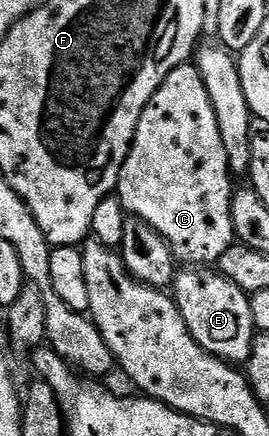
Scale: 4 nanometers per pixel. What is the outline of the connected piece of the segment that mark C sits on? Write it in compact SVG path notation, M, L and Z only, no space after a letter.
M185 64L174 68L170 76L154 92L154 96L146 104L142 116L136 125L132 148L124 157L124 163L120 169L120 179L116 182L115 193L118 195L120 203L124 205L125 211L133 218L146 220L150 228L154 228L166 240L166 244L171 248L173 256L180 264L216 264L219 263L222 252L234 244L232 232L232 221L230 220L230 203L234 186L231 186L233 177L230 175L228 161L226 160L226 148L222 148L222 134L218 132L218 118L214 116L214 104L210 104L210 92L206 92L206 84L202 84L202 76L198 72L195 64Z

